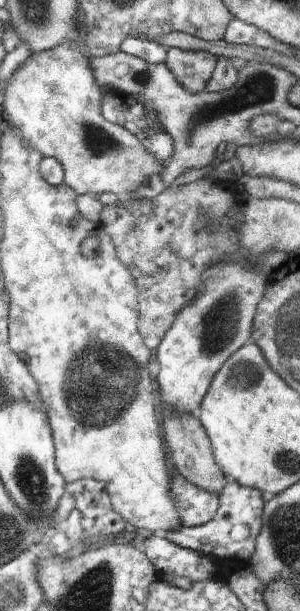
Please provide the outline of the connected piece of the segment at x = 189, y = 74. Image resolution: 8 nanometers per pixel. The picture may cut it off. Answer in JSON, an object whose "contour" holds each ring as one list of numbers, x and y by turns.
{"contour":[[167,47,164,64,185,90,197,94,206,89,217,62,218,58,209,52]]}

